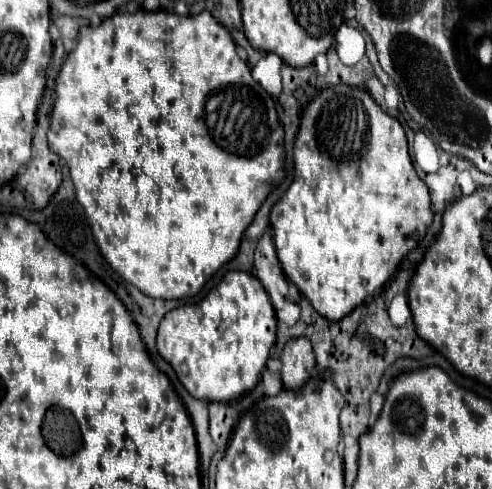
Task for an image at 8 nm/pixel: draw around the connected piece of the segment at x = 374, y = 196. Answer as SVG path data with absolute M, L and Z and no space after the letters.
M338 85L336 89L320 91L320 95L306 107L306 111L300 119L300 131L298 131L296 141L294 141L294 171L296 171L296 175L294 175L292 185L276 201L276 205L272 207L272 213L270 213L270 225L274 229L276 255L278 255L278 261L284 269L286 277L290 281L294 281L294 285L314 305L314 309L330 321L340 321L354 307L358 307L368 297L372 297L378 287L386 285L386 281L396 273L396 267L400 265L404 255L416 247L416 239L418 239L416 235L420 235L422 231L426 231L430 227L432 211L430 211L428 185L416 175L416 171L412 167L412 161L408 155L408 141L406 141L406 135L404 135L400 121L390 117L388 113L384 113L378 107L378 103L370 97L368 91L358 89L358 87L350 87L350 85Z

